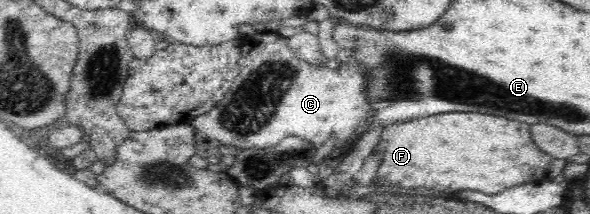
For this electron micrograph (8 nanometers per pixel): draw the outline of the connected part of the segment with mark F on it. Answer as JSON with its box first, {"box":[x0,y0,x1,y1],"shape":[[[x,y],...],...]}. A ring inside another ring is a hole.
{"box":[375,113,551,195],"shape":[[[439,113],[433,117],[421,117],[405,123],[393,123],[381,132],[379,143],[375,147],[380,153],[381,164],[377,178],[384,183],[402,188],[439,189],[439,191],[481,191],[495,195],[505,191],[511,185],[541,183],[547,180],[551,157],[539,149],[529,135],[529,125],[511,121],[505,117],[485,115],[485,113]]]}

